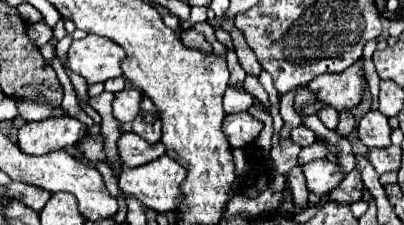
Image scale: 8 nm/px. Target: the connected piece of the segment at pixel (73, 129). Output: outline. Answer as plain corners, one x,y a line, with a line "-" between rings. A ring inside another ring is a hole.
69,116
45,118
39,122
27,122
19,130
19,148
31,156
43,156
53,150
77,144
87,134
87,126

